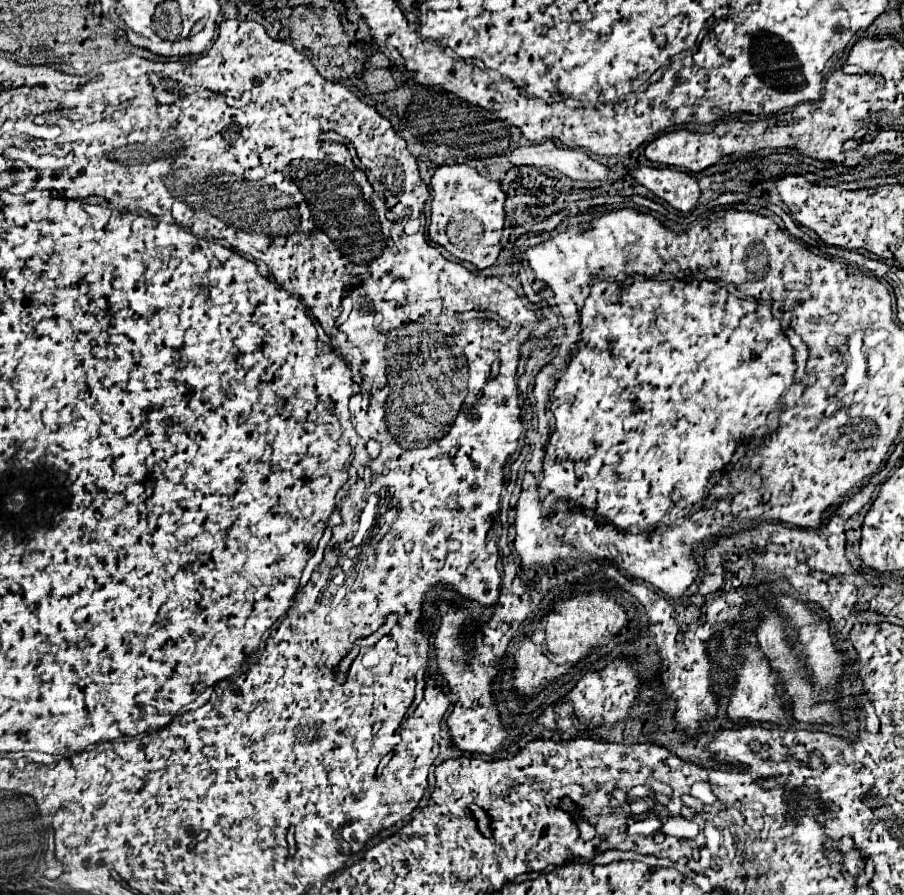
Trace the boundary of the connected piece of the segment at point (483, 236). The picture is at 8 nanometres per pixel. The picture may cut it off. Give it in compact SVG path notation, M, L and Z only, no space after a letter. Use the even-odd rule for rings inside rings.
M465 164L439 166L429 184L431 190L431 222L429 238L445 246L455 258L473 262L477 268L493 266L499 256L499 238L505 222L505 194L495 180L481 176Z

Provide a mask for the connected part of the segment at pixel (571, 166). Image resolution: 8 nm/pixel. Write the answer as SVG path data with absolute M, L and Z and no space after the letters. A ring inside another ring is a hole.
M547 140L543 144L519 146L511 152L509 162L513 166L549 166L573 180L587 182L603 180L610 172L608 167L593 160L581 149L559 148L553 140Z

